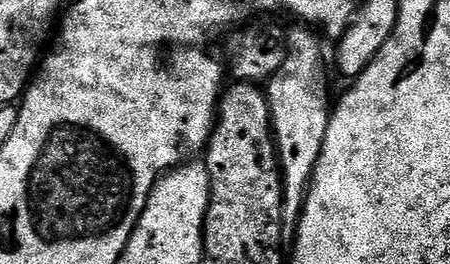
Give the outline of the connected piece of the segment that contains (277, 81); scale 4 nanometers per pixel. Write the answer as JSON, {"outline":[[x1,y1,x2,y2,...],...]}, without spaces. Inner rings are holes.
{"outline":[[290,29,288,31,285,62,279,68,279,72,267,82,269,111,273,121,273,138,277,141,277,155,281,161,281,179,285,189,283,212,285,213,285,225,289,228,296,227,297,222,301,219,301,212,305,209,305,198,309,195,309,181,313,178,319,154,323,152,323,140,327,136,331,117,329,74,325,71,325,58,321,55,321,42,313,35,316,33,312,29,304,29,293,31]]}

